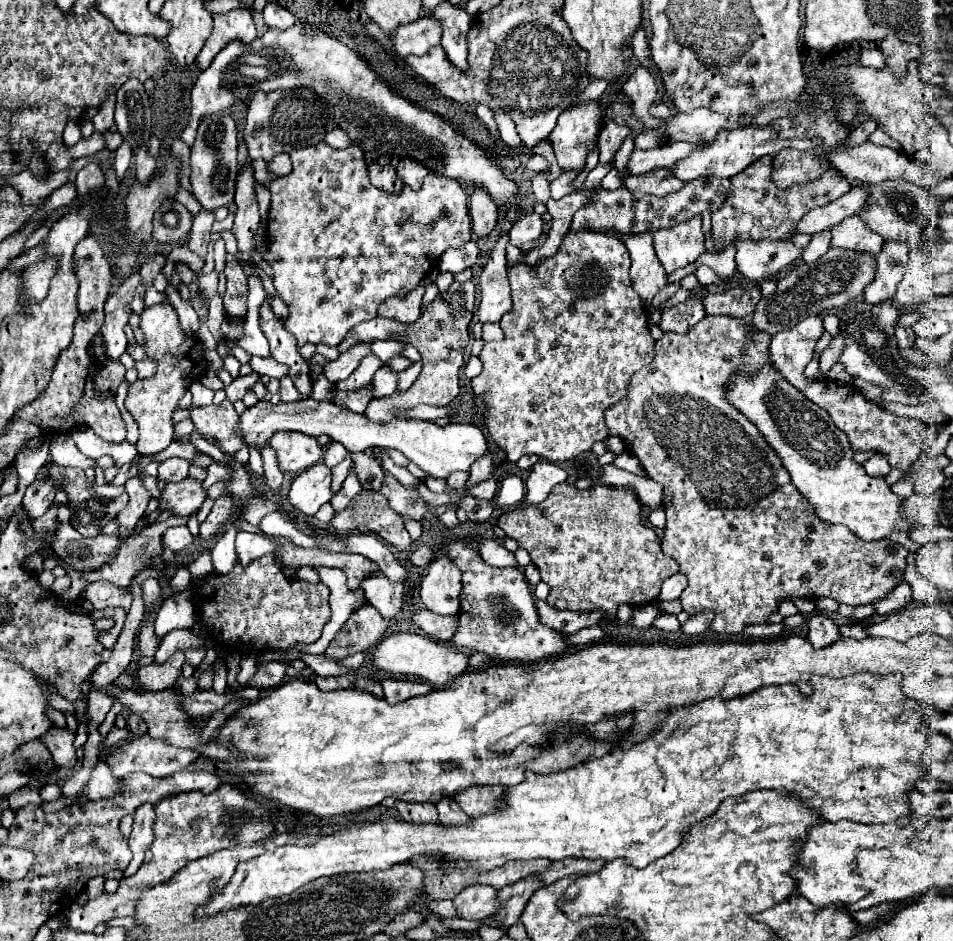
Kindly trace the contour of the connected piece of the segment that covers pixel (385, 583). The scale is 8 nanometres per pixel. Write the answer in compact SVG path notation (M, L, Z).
M382 570L368 574L360 588L364 590L364 596L368 604L372 604L384 618L394 618L402 610L402 582L392 582L384 576Z

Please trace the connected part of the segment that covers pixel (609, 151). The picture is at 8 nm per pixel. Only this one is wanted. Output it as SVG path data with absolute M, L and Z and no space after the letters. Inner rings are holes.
M604 120L604 128L598 136L600 164L614 164L614 154L618 152L628 134L628 128L620 128L618 124L612 124L612 120Z

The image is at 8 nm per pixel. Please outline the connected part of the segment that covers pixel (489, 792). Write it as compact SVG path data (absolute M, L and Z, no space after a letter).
M470 786L458 794L454 794L456 804L468 814L478 816L484 812L490 812L492 806L498 806L502 802L504 788L496 786Z

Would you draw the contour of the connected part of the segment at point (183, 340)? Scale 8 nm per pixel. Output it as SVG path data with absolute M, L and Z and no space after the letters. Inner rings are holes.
M156 304L146 308L140 316L140 328L144 332L142 348L146 352L146 358L156 362L156 372L150 378L136 380L128 388L128 398L124 404L140 426L140 440L136 444L136 450L148 456L162 452L172 442L174 434L172 412L176 410L178 400L184 396L190 384L208 372L208 364L200 340L192 334L186 334L180 328L178 316L170 304Z

